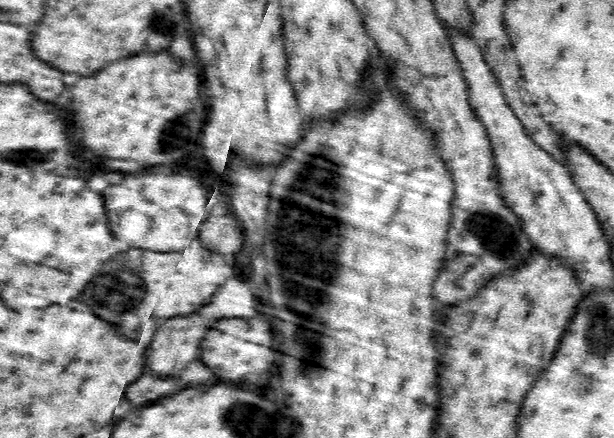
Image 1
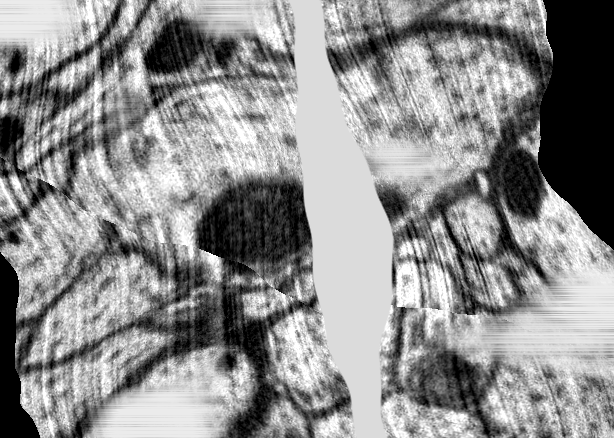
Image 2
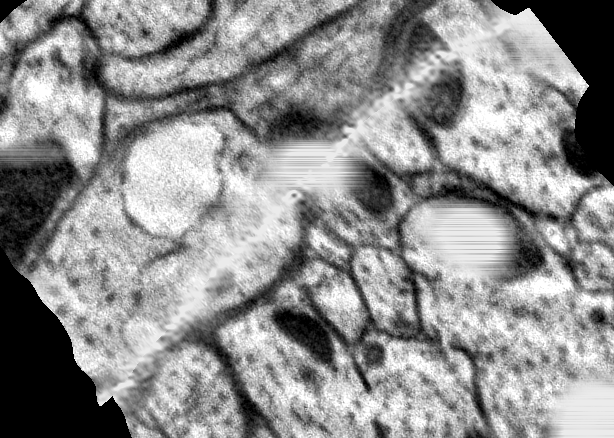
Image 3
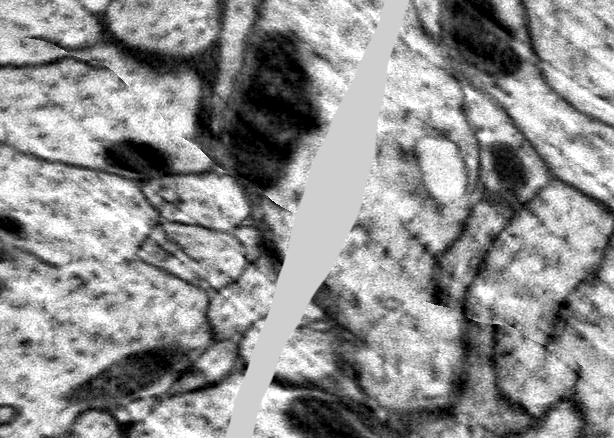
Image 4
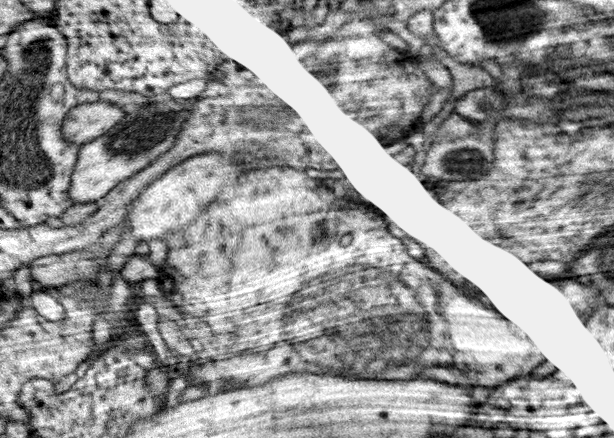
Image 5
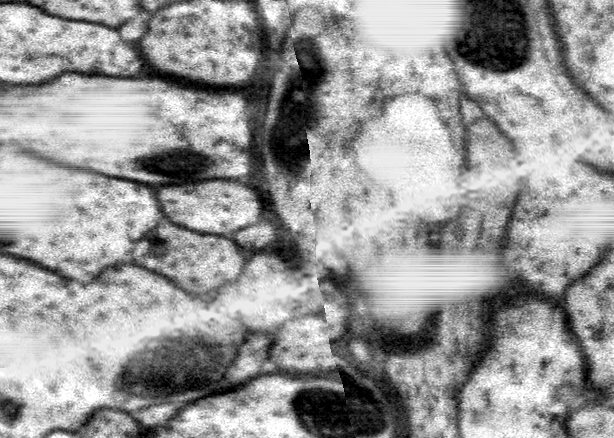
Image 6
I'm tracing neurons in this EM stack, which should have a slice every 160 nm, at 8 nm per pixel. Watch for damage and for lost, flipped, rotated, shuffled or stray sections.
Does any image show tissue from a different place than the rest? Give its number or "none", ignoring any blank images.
5

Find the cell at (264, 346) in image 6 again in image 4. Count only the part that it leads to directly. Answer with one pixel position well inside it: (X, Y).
(220, 359)

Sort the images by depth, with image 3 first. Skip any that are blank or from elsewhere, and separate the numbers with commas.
3, 6, 4, 2, 1

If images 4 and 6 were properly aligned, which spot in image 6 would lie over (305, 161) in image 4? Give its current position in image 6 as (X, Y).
(329, 165)

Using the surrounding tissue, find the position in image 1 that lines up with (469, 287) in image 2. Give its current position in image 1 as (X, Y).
(193, 311)

